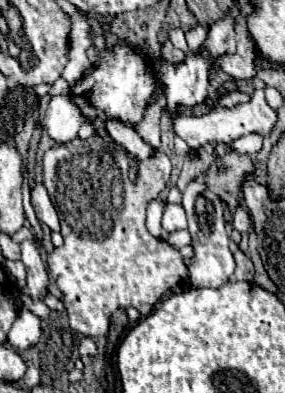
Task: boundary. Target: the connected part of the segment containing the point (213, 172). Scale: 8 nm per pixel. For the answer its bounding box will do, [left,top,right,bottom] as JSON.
[201,152,253,210]

